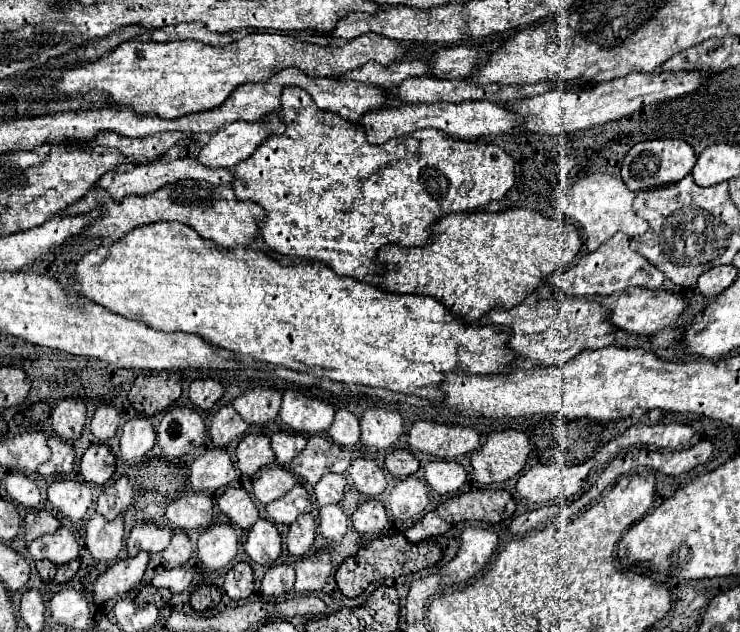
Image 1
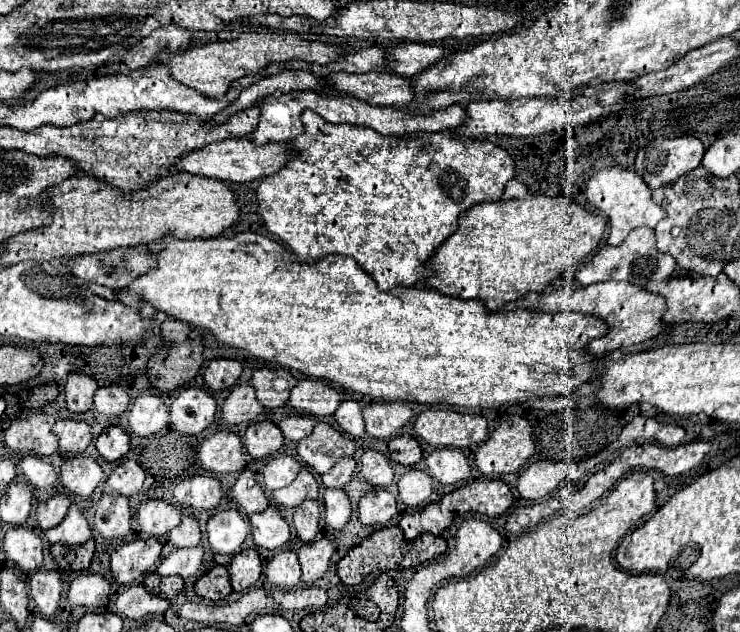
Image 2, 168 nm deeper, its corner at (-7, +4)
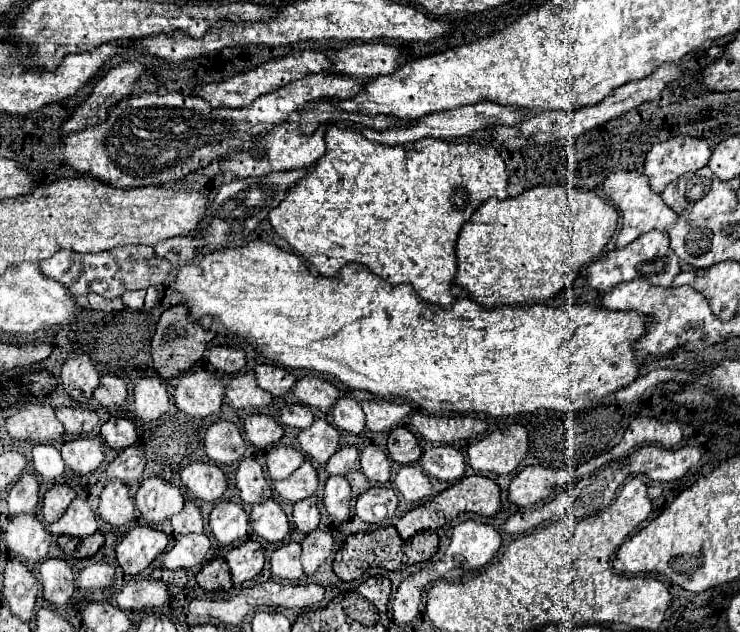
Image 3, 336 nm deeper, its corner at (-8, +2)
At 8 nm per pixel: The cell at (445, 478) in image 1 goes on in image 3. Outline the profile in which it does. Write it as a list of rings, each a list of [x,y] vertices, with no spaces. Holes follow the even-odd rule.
[[[430,446],[422,458],[420,466],[434,478],[446,482],[458,482],[464,478],[464,456],[452,446]]]

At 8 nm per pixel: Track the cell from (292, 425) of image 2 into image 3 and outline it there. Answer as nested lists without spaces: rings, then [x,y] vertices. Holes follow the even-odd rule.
[[[288,404],[280,412],[280,420],[282,420],[284,426],[296,428],[296,430],[304,430],[304,428],[310,428],[312,426],[314,414],[304,404]]]

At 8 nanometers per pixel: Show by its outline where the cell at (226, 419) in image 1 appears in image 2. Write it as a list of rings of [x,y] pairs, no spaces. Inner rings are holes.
[[[239,384],[231,390],[231,394],[223,402],[223,416],[227,424],[253,422],[257,414],[263,412],[263,406],[257,402],[255,390],[251,384]]]

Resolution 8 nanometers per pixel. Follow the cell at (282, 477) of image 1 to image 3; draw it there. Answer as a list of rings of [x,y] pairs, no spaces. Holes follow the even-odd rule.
[[[272,448],[266,454],[266,466],[268,466],[268,474],[272,480],[284,480],[290,474],[294,474],[302,464],[304,464],[304,456],[300,452],[296,452],[294,448]]]

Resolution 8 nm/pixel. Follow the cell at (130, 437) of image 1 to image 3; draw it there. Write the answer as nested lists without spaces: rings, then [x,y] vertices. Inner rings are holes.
[[[142,378],[134,388],[136,402],[136,418],[142,422],[158,420],[164,412],[168,412],[168,388],[162,378]]]

